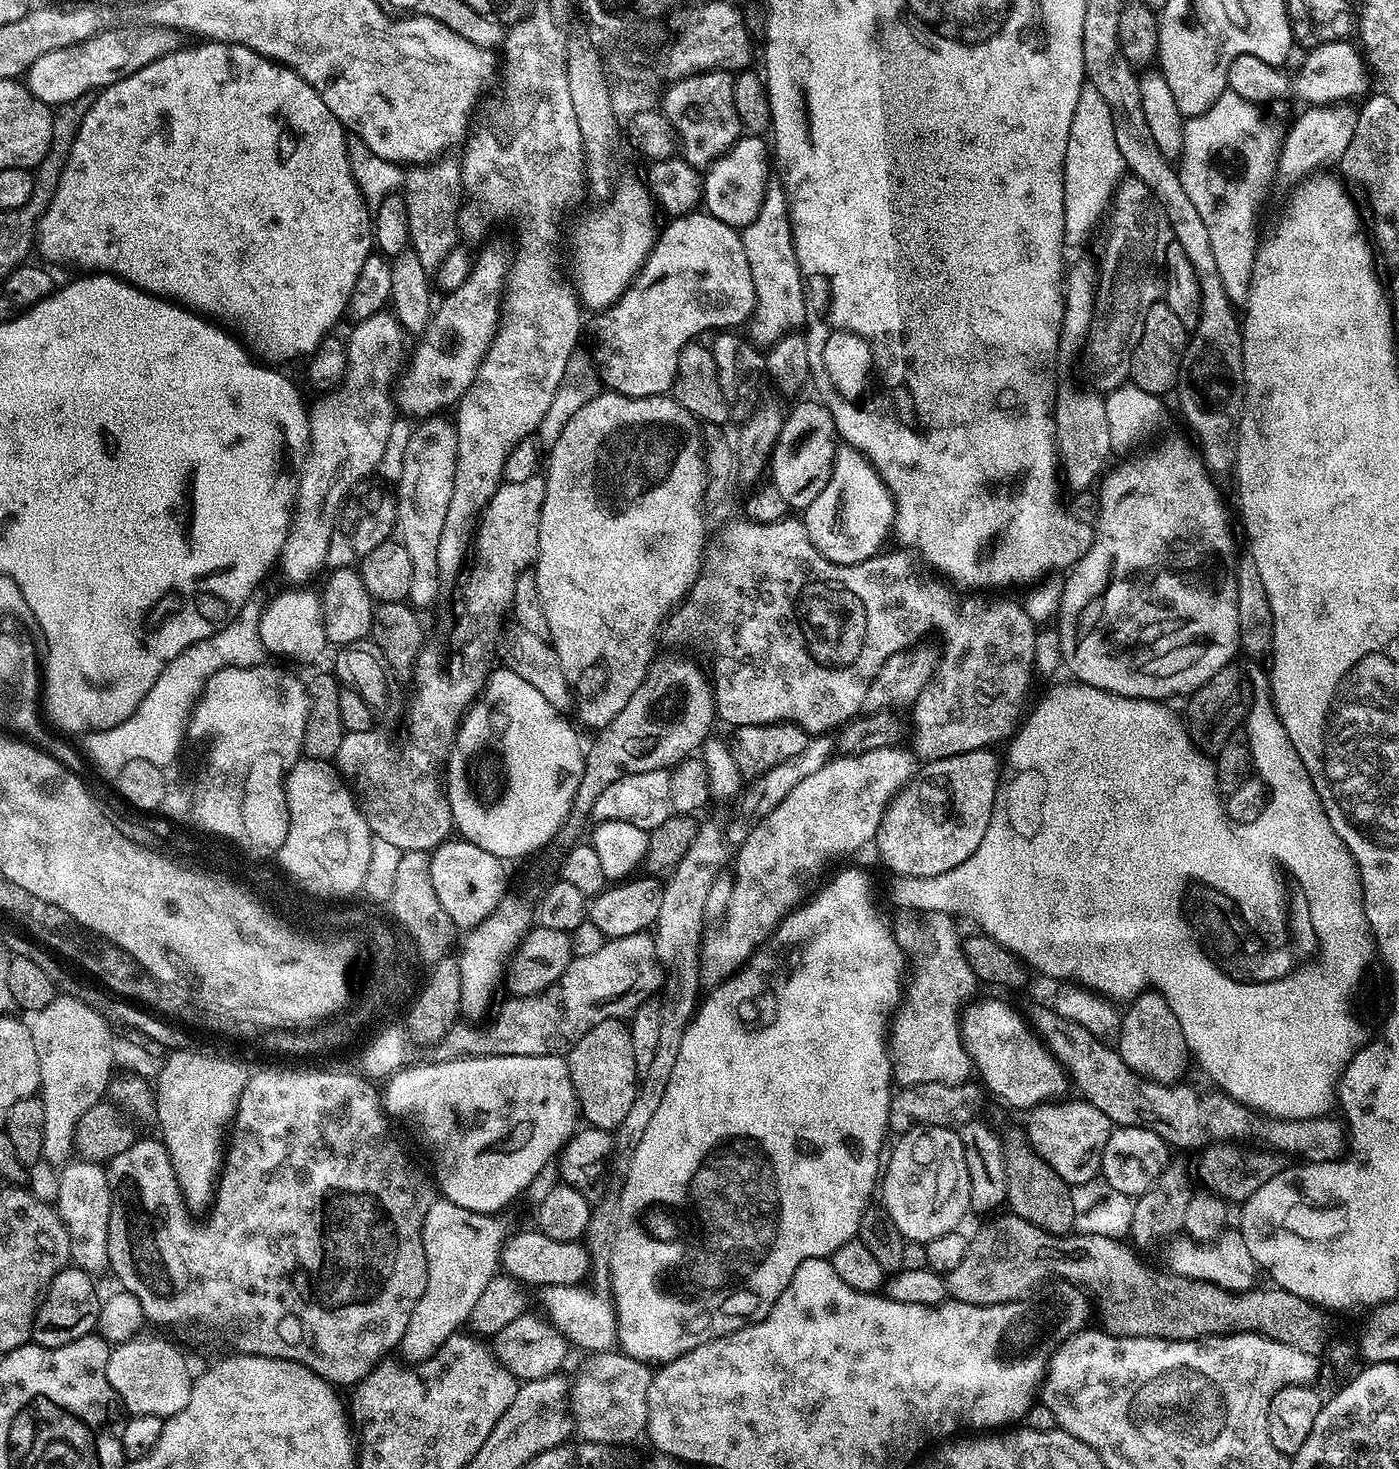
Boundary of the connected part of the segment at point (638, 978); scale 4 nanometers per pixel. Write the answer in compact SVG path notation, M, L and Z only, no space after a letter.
M651 931L608 938L594 954L573 958L564 973L556 979L556 983L537 996L508 998L500 1009L495 1009L496 1017L494 1012L487 1021L488 1028L473 1026L468 1022L453 1024L441 1040L427 1049L427 1059L437 1064L466 1056L564 1056L580 1041L582 1034L586 1034L598 1022L627 1017L635 1012L642 1001L653 999L654 994L659 993L663 986L664 967L656 956L656 941Z

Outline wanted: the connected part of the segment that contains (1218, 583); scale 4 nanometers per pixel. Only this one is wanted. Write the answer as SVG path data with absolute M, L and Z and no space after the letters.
M1168 436L1161 444L1153 446L1141 456L1129 455L1112 473L1099 481L1100 517L1094 520L1094 535L1091 544L1080 557L1080 563L1071 569L1070 578L1064 580L1064 593L1060 599L1058 633L1063 656L1063 667L1073 672L1081 684L1089 684L1119 696L1133 696L1143 700L1167 701L1167 696L1187 697L1197 692L1218 670L1229 667L1240 647L1238 634L1238 586L1236 585L1236 540L1232 537L1232 524L1228 521L1228 508L1216 489L1213 473L1209 472L1197 445L1191 439Z

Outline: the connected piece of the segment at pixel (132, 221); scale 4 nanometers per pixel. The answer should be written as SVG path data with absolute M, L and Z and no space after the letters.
M200 42L198 44L200 45L197 48L181 46L177 52L166 54L162 58L150 62L150 66L146 66L142 70L138 70L134 74L114 82L109 88L99 89L95 93L86 118L82 118L82 126L78 130L78 138L74 138L72 143L72 149L68 155L68 165L60 171L58 190L54 190L54 198L50 202L48 209L44 211L44 215L40 218L35 239L35 243L38 245L38 252L40 248L41 254L45 256L43 259L49 265L69 264L70 267L80 268L76 270L83 270L88 274L118 276L121 280L125 280L127 284L141 288L143 292L148 292L152 296L160 296L164 300L173 301L205 318L211 318L213 321L231 329L261 361L296 360L299 356L307 358L312 355L312 352L324 340L325 336L335 329L332 327L339 322L340 316L342 320L346 312L348 298L354 288L354 282L358 280L358 274L362 270L366 258L373 255L374 252L374 233L372 231L374 216L350 174L350 162L348 161L349 137L346 135L346 129L338 122L338 118L334 118L334 114L330 114L329 108L326 107L326 102L322 102L320 95L294 70L290 70L284 64L277 64L274 60L267 60L262 54L258 54L241 44L222 44L219 42Z

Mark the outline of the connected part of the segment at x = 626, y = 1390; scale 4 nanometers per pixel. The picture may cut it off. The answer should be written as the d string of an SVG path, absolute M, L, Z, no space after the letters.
M619 1351L593 1352L587 1357L588 1366L584 1367L570 1382L569 1415L570 1422L581 1441L591 1444L621 1446L642 1436L648 1420L648 1392L652 1381L653 1369L644 1363L621 1354Z

